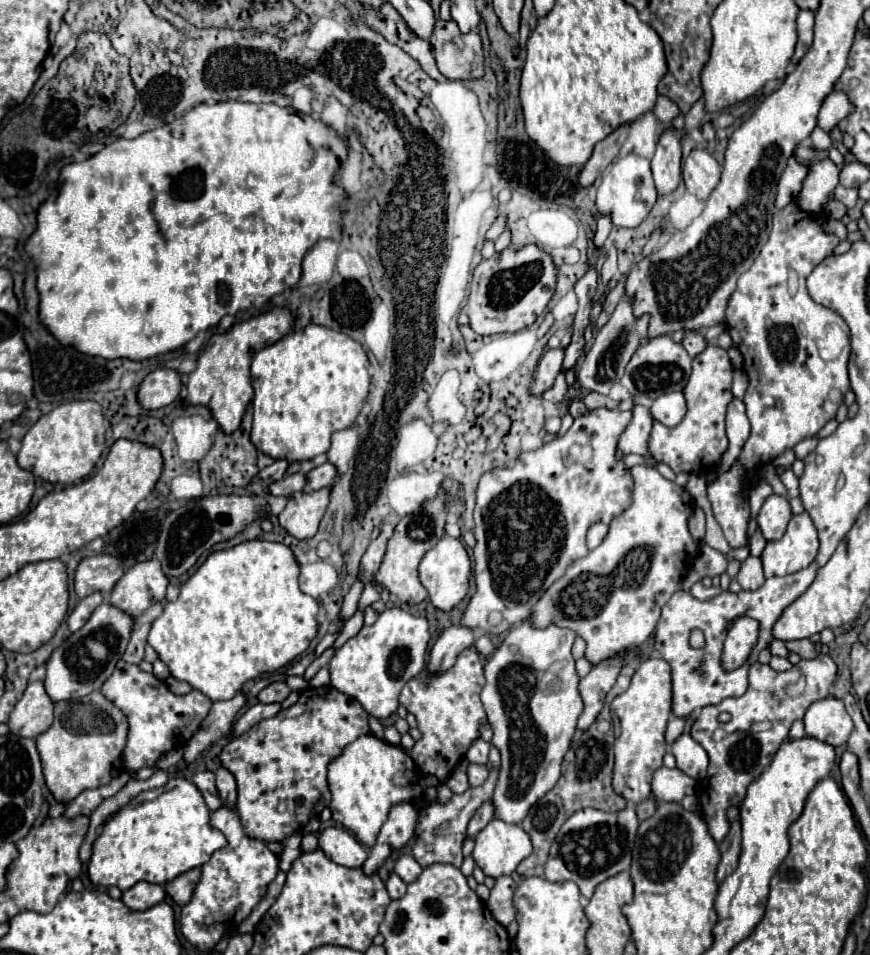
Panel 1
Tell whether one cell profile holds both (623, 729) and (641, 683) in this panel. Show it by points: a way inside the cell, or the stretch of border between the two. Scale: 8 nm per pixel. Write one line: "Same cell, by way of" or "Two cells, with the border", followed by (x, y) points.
Same cell, by way of (639, 706)

